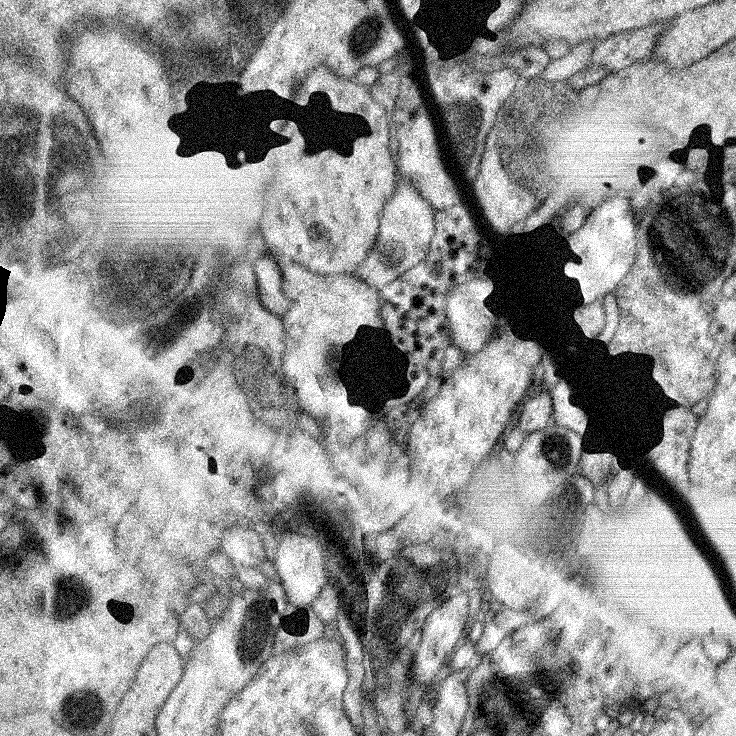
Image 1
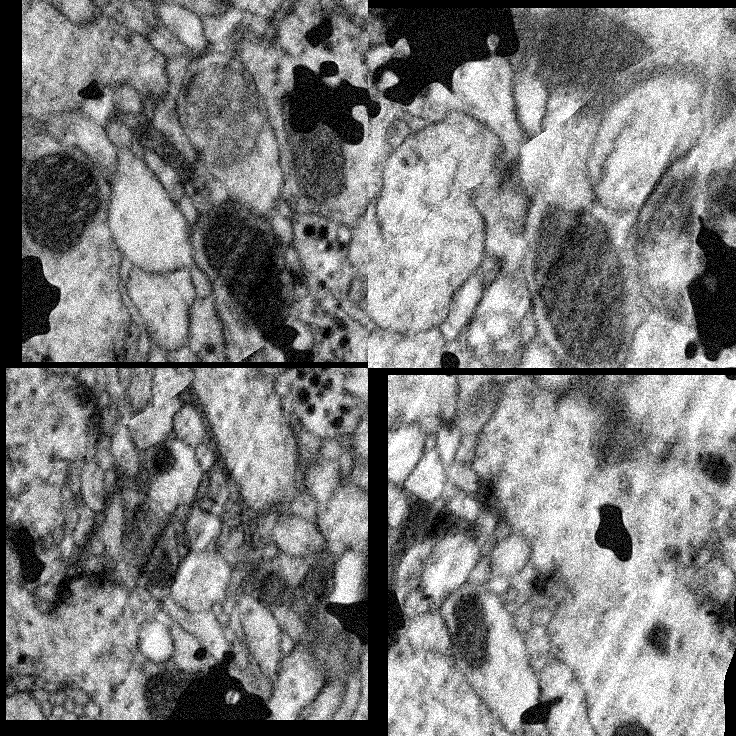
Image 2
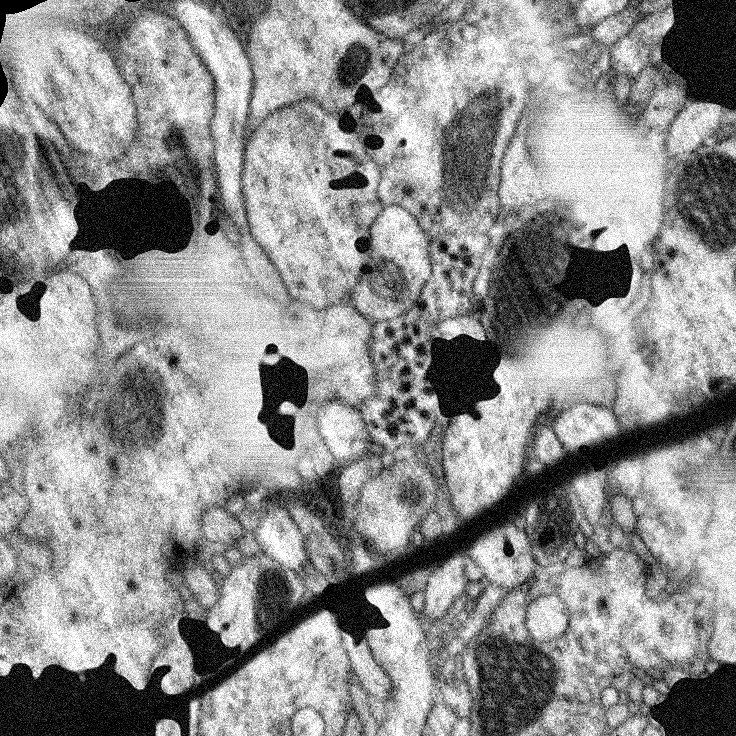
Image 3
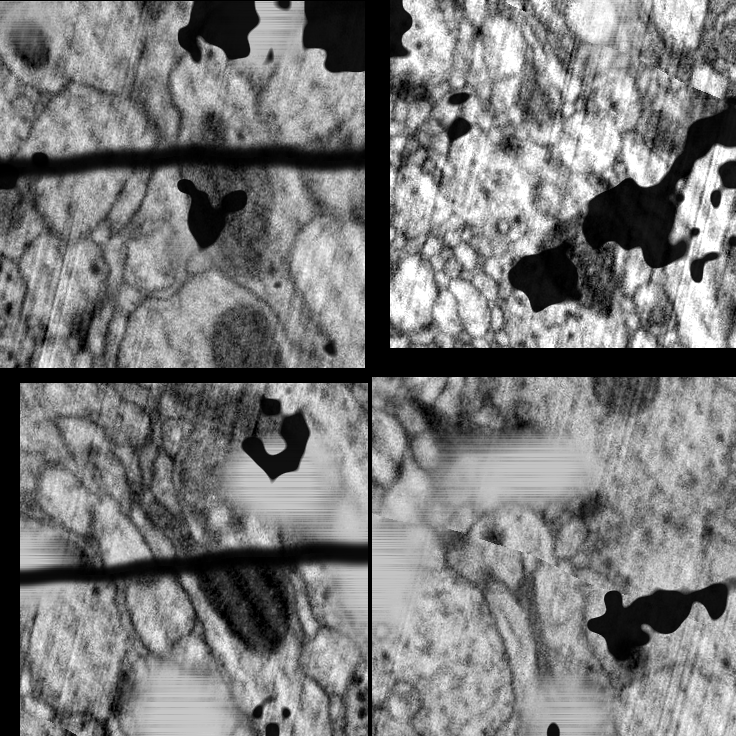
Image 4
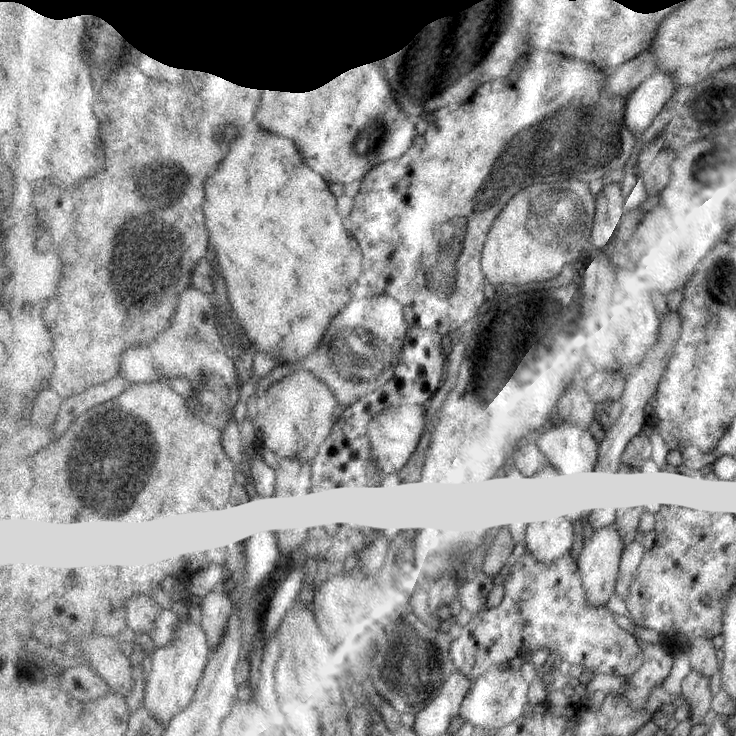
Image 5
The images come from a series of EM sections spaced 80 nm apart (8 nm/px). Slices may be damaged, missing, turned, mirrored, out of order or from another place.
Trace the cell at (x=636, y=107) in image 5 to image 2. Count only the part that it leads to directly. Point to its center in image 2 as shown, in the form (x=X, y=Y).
(x=185, y=26)

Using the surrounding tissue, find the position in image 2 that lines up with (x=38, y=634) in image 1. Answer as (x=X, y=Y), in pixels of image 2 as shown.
(x=680, y=675)

